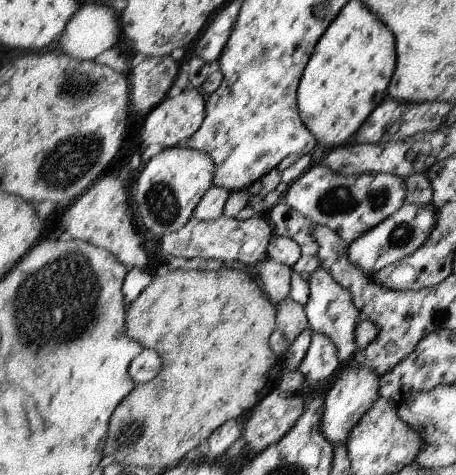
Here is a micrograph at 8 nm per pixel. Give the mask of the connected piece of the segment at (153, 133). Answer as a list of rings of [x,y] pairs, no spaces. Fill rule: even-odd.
[[[186,88],[180,95],[164,99],[144,123],[144,145],[158,143],[164,148],[173,148],[186,141],[203,125],[204,97],[196,88]]]

